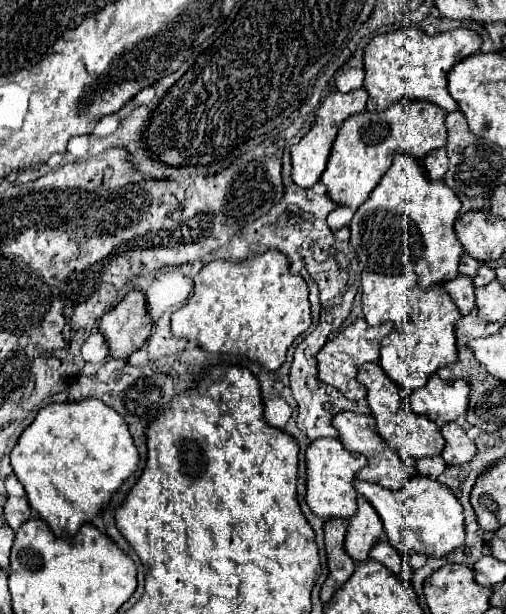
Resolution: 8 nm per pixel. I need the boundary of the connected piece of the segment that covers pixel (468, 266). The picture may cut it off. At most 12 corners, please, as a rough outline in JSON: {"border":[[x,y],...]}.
{"border":[[464,254],[460,260],[460,274],[474,278],[480,262]]}

